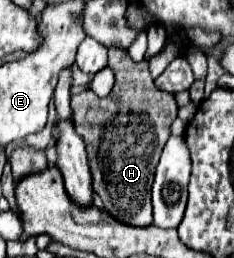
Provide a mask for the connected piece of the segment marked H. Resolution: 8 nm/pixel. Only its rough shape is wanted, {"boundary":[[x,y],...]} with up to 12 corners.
{"boundary":[[116,55],[104,99],[72,97],[94,191],[152,225],[150,189],[178,107],[146,61]]}

